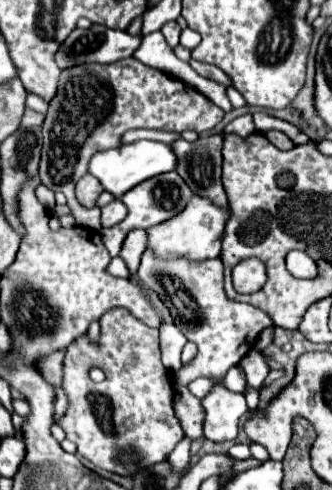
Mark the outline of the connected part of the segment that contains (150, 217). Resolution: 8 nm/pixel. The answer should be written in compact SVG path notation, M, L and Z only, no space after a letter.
M170 171L166 175L158 175L154 179L146 179L146 183L140 183L138 187L134 187L134 191L126 191L126 195L122 195L122 203L128 207L128 215L122 223L110 227L110 229L102 229L102 241L106 245L106 249L110 251L112 257L118 255L124 237L128 235L128 231L132 229L148 229L152 225L158 225L162 221L168 221L172 217L176 217L180 211L184 211L184 207L188 205L192 193L188 189L188 185L184 183L184 179Z

